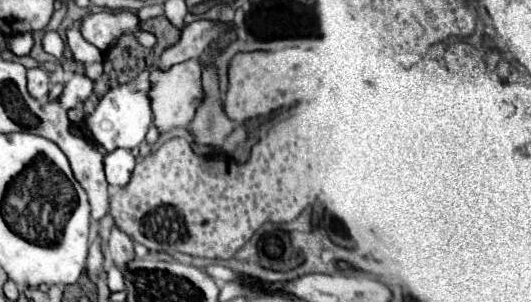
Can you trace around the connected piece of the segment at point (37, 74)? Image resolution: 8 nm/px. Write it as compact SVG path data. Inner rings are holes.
M41 67L29 69L27 79L29 79L29 85L27 85L29 93L35 99L43 99L43 97L49 95L49 75L47 75L47 71L43 71Z

